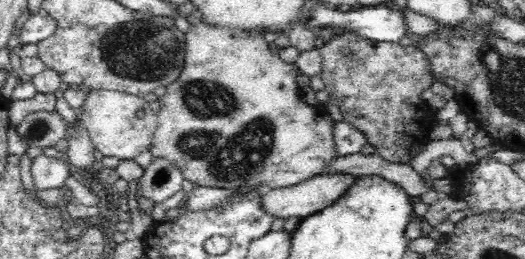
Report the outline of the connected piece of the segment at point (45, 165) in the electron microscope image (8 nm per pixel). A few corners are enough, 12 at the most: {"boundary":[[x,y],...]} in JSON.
{"boundary":[[43,154],[30,171],[37,192],[61,190],[74,173],[66,161]]}

